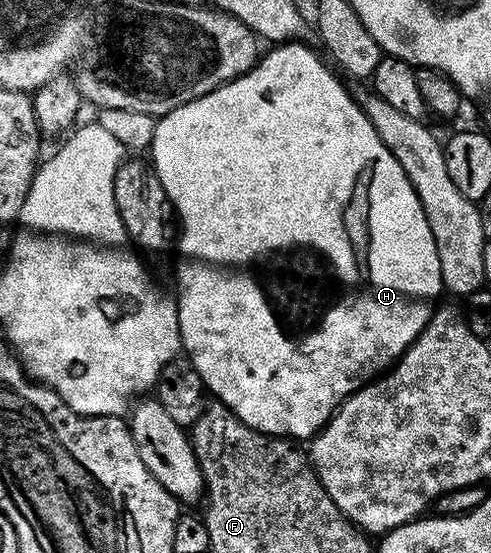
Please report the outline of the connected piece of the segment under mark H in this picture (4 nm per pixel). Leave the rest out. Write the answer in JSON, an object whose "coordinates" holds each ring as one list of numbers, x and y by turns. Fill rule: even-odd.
{"coordinates":[[297,40,273,45,269,49,272,51,265,58,263,55,256,65,251,70,247,70,241,78,234,78,232,81,227,82,225,86,219,86,217,90,210,91,206,96,190,100,178,108,174,108,169,114,163,115,155,123,150,147,150,158,156,167,156,175,162,180,162,188,167,192,168,201,174,207,178,226,180,222,181,228,184,229,180,234,180,238,178,234,180,263,176,266,176,295,174,295,176,315,180,325,180,345,183,353,194,364,194,368,198,368,198,376,202,376,204,388,209,395,226,408,230,408,230,412,234,412,234,416,238,416,238,420,242,420,247,426,263,434,274,434,278,438,287,438,289,440,301,440,300,438,311,440,315,438,322,427,332,419,332,413,355,390,368,385,377,376,383,375,393,363,399,360,416,343,416,337,422,332,422,328,426,328,434,309,434,303,437,301,435,298,442,294,438,248,434,244,434,232,430,232,426,212,422,208,422,204,418,200,406,172,402,172,402,164,398,164,398,160,394,160,390,148,386,148,386,144,382,144,382,136,378,136,378,132,374,132,374,124,370,124,363,105,357,99,355,102,352,99,351,92,336,79,337,71,323,57,320,59,310,47,303,46,302,43,303,41]]}

